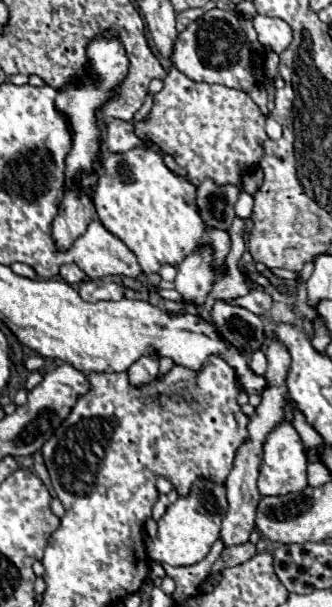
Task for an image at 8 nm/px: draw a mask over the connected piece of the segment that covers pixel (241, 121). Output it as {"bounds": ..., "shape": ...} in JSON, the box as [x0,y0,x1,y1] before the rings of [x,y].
{"bounds":[136,63,268,189],"shape":[[[170,63],[164,87],[160,93],[154,95],[154,105],[148,117],[136,123],[136,133],[140,139],[152,139],[162,151],[172,155],[174,161],[188,171],[188,181],[192,181],[192,185],[198,187],[202,181],[212,179],[216,181],[216,185],[236,185],[238,189],[242,189],[244,171],[258,165],[260,157],[264,155],[264,141],[268,139],[264,125],[266,115],[244,91],[228,89],[222,85],[196,83],[188,79],[184,73],[180,73],[174,67],[174,63]]]}

